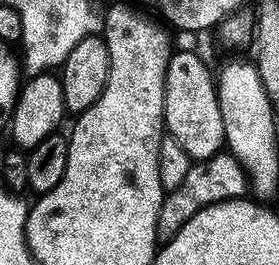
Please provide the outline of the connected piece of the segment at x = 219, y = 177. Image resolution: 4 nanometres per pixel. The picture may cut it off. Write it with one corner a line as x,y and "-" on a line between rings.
225,151
217,157
211,157
209,161
195,162
190,175
186,175
182,187
171,190
164,198
162,215
158,215
159,240
164,243
173,241
182,231
182,227
186,227
190,219
194,219
194,215
215,205
221,205
223,201
239,201
247,198
249,193
248,172
231,153

